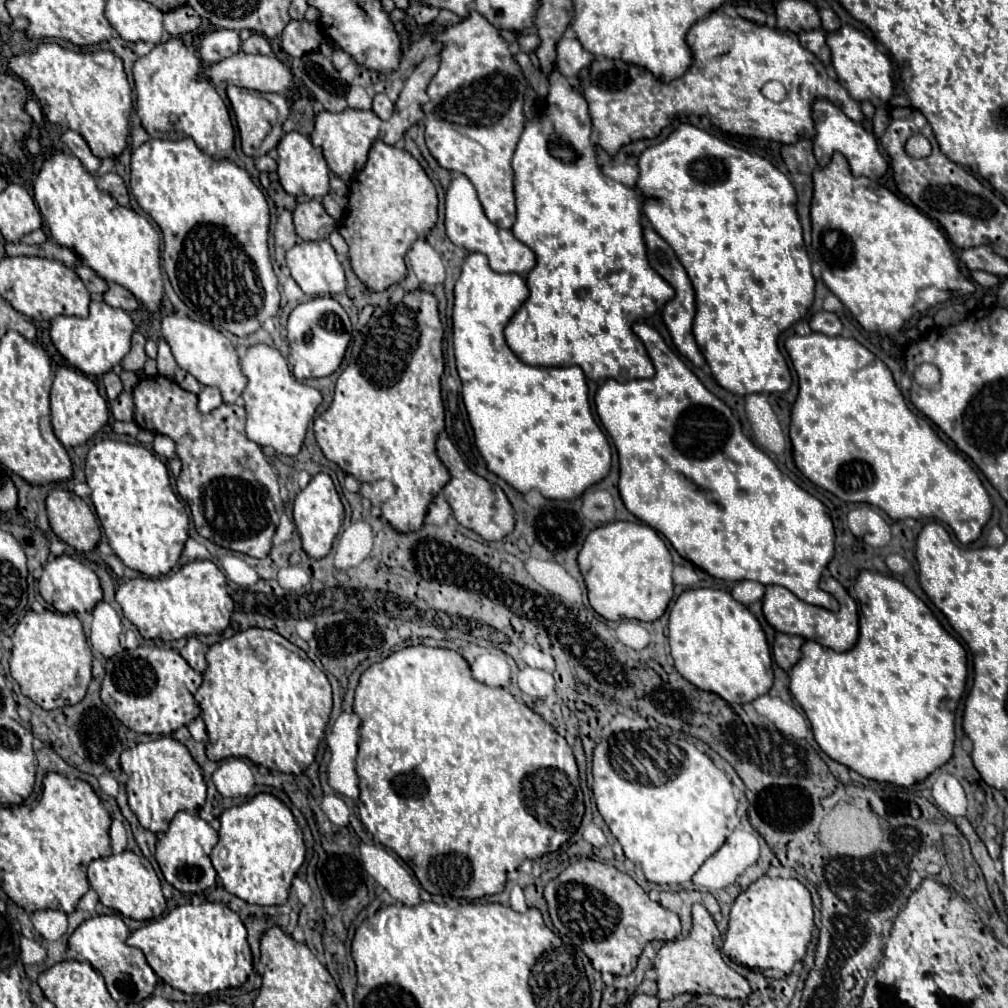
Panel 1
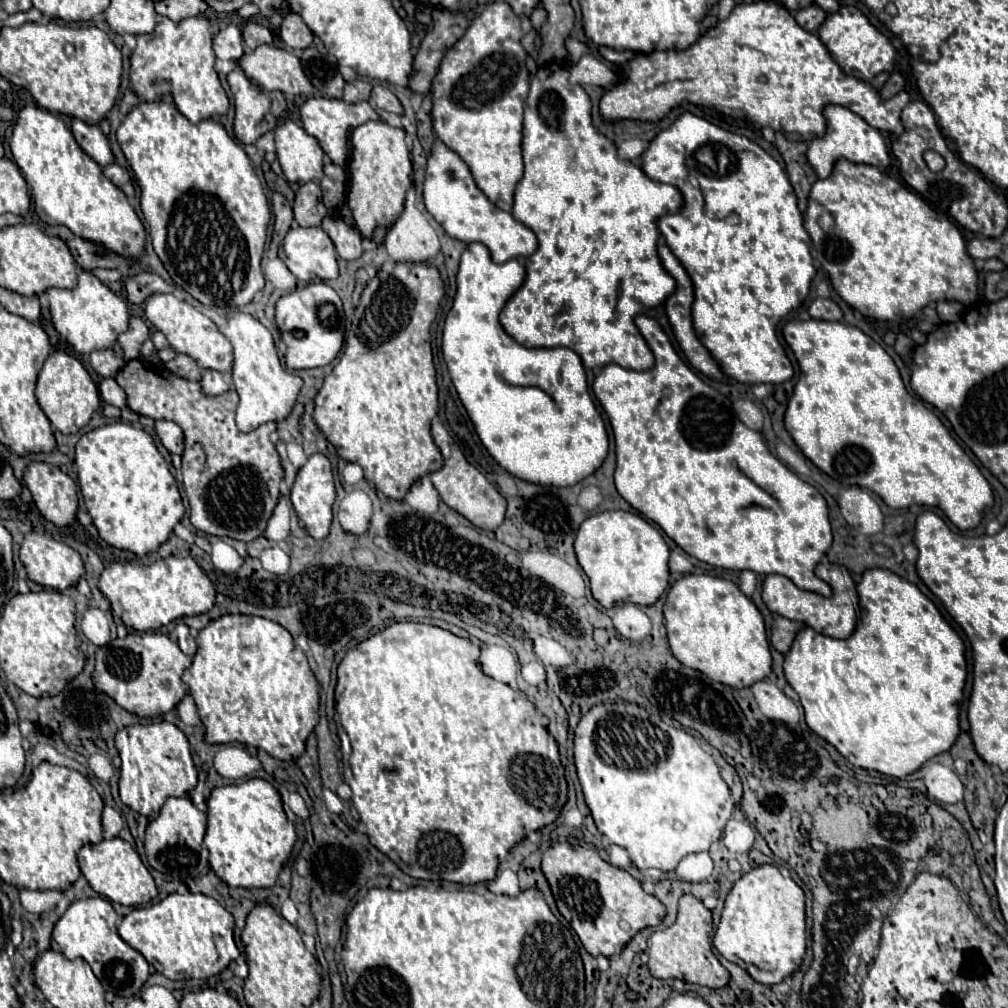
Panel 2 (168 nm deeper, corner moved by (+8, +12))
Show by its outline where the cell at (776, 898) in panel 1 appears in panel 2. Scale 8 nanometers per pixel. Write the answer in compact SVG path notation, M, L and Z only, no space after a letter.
M771 864L753 868L743 874L727 894L713 944L729 962L745 968L761 984L781 982L799 968L805 956L803 890Z

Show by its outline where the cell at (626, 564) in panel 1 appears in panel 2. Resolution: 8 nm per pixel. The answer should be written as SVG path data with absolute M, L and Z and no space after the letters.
M607 510L589 516L577 532L575 554L583 572L589 576L593 598L603 608L611 608L617 602L655 604L669 586L669 548L659 530L639 514Z

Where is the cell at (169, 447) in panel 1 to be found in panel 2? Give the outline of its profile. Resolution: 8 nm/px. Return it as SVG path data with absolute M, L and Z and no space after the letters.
M157 420L155 422L155 432L161 440L161 444L171 452L171 454L181 454L183 452L183 430L169 420Z

